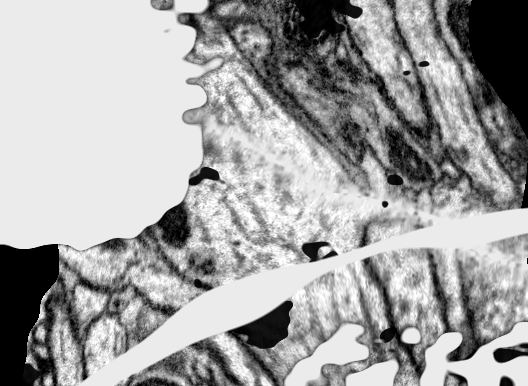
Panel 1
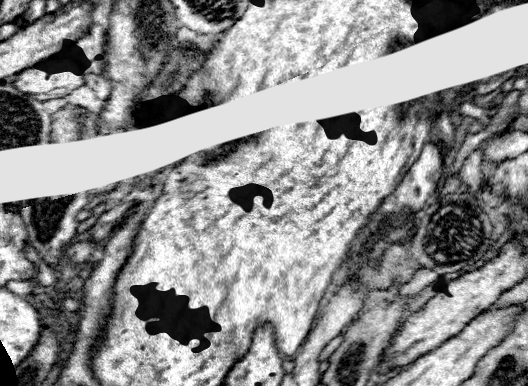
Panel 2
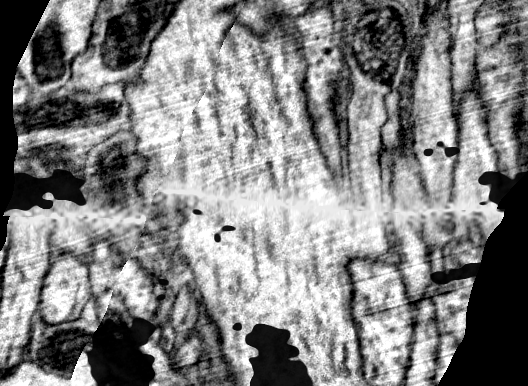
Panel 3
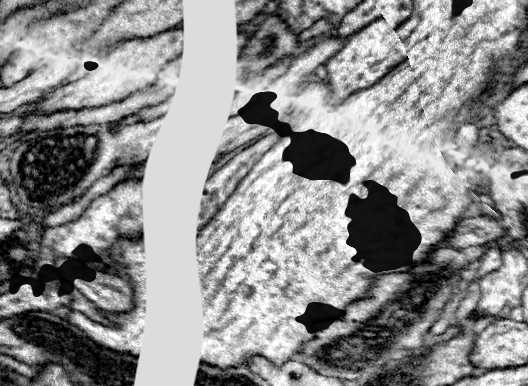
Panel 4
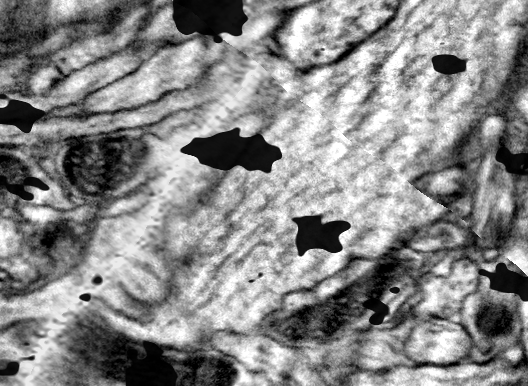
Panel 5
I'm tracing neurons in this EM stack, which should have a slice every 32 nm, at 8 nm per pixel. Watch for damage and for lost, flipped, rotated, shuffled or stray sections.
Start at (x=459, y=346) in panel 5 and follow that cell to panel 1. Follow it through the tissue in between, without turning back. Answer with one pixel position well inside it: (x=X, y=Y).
(x=104, y=349)

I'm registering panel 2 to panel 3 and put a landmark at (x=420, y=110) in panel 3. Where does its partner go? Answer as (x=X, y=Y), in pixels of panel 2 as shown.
(x=441, y=300)

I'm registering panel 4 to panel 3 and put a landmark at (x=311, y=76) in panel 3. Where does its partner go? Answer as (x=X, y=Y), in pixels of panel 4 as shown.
(x=126, y=225)

